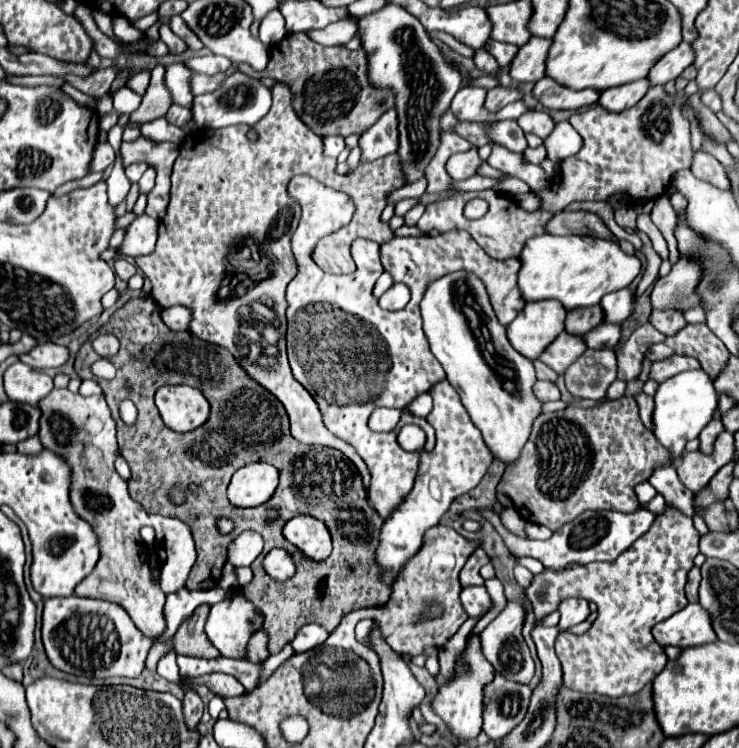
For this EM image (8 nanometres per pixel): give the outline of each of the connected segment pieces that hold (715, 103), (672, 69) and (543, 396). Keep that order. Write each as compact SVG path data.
M707 90L707 92L703 92L701 100L703 100L703 104L709 106L713 112L719 112L719 110L722 109L721 98L719 98L719 94L717 94L715 90Z
M681 42L675 50L671 50L669 54L665 54L661 58L661 62L657 62L651 72L649 72L649 80L653 86L665 86L669 80L675 80L681 76L681 72L691 66L695 60L693 48L687 42Z
M543 380L535 384L535 396L537 396L541 402L549 402L549 400L559 400L559 398L561 398L557 384L553 384L553 382L543 382Z

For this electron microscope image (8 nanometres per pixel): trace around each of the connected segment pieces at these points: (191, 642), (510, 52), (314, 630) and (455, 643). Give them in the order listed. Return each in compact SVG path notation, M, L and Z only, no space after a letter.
M199 606L193 616L189 616L173 636L173 648L177 654L185 656L197 656L197 658L217 658L219 652L215 646L211 646L203 626L208 618L210 607Z
M489 40L489 42L485 44L485 50L487 50L489 54L495 56L497 64L499 64L501 68L509 66L509 64L513 62L515 54L519 52L517 46L513 46L513 44L505 44L505 42L497 42L497 40Z
M305 624L291 640L291 646L295 652L307 652L315 646L321 646L327 640L327 636L329 636L329 632L325 628L321 628L319 624Z
M481 616L467 618L467 622L463 622L463 626L457 630L457 634L439 650L439 666L441 666L441 672L435 678L437 680L437 686L441 686L445 680L449 680L453 676L453 664L455 664L459 652L463 650L463 642L465 642L465 638L469 636L469 632L473 630L473 626L479 620L481 620Z

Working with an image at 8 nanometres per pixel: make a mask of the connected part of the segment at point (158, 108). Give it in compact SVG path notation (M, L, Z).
M157 64L151 72L151 84L143 96L141 106L135 112L131 112L131 116L129 116L131 122L145 124L153 118L165 116L167 108L171 106L171 96L163 84L163 76L165 76L165 68L161 64Z

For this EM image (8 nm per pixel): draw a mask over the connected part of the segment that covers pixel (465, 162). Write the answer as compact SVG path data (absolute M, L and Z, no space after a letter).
M471 148L467 152L453 154L445 164L445 168L453 180L465 180L477 172L479 164L481 164L481 158L477 156L477 150Z

